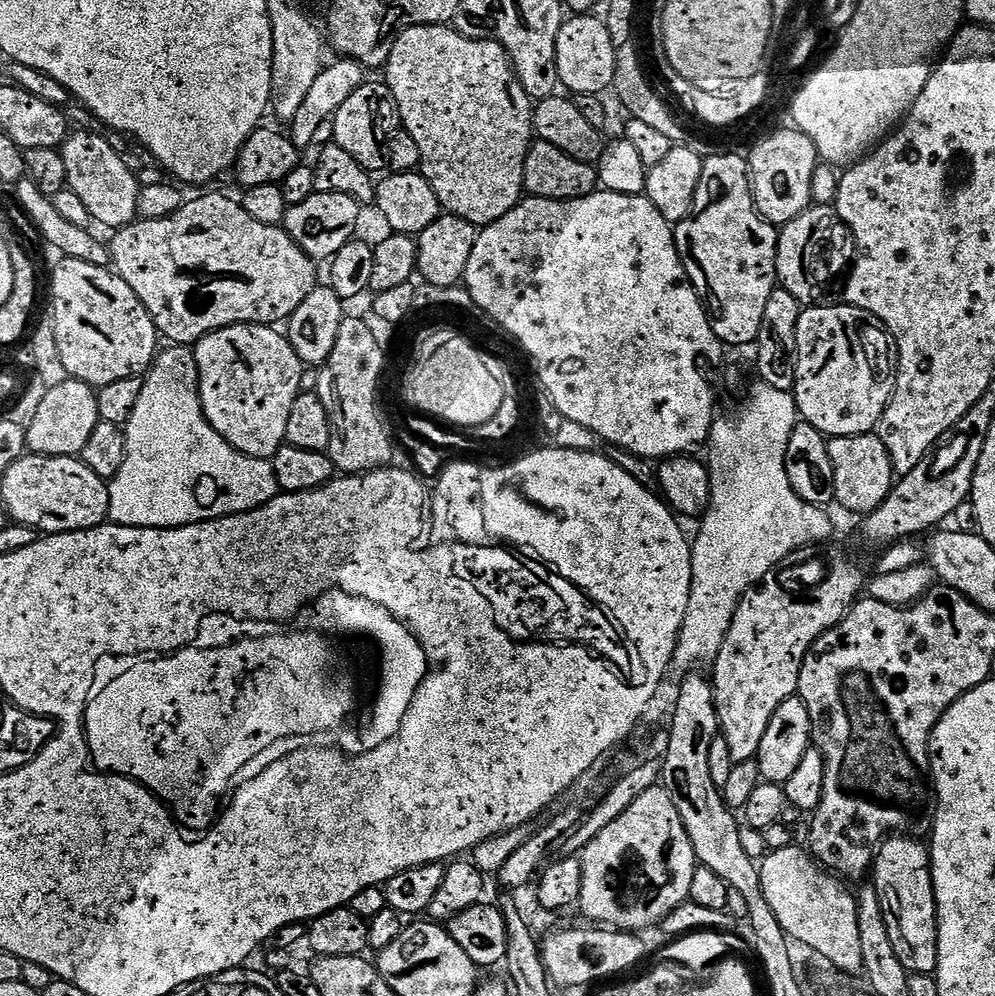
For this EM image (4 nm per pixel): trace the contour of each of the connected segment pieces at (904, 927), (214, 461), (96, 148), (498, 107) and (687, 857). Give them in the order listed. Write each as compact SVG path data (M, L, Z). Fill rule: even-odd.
M896 834L881 843L874 857L874 873L876 872L874 887L878 894L878 902L882 904L882 918L886 920L890 943L894 946L894 954L898 954L898 962L902 962L902 966L906 966L910 974L931 977L936 971L938 962L938 926L932 885L932 862L929 849L925 845L923 848L916 840L919 839L908 834Z
M168 346L165 352L163 349L157 355L152 362L152 367L148 369L144 376L142 394L138 394L138 406L134 406L134 414L130 414L127 424L123 425L123 430L126 438L126 462L122 462L122 470L118 470L118 474L108 484L108 493L110 494L108 520L111 523L121 524L122 526L134 526L135 528L181 528L191 524L201 524L203 520L233 516L239 512L249 512L255 508L260 508L266 502L273 500L281 491L278 478L272 469L271 460L259 460L234 450L234 446L230 446L226 442L226 438L222 438L222 434L218 434L218 430L214 430L214 426L210 426L210 422L202 410L200 375L196 372L196 358L191 347Z
M73 131L60 148L62 162L66 162L67 187L90 210L93 221L105 224L111 230L119 230L137 219L137 206L141 185L136 184L136 176L128 169L129 161L112 149L112 144L96 132Z
M413 24L411 28L403 29L391 41L388 49L387 72L386 83L388 89L394 94L394 102L398 102L403 131L408 132L410 138L414 138L415 144L418 145L418 151L422 153L418 171L421 176L425 176L430 182L434 194L438 194L441 209L445 213L465 219L466 222L475 226L493 224L498 222L498 218L510 214L510 210L514 210L525 195L524 167L526 166L526 154L528 153L528 147L534 142L532 126L534 101L526 94L522 82L517 78L508 51L497 40L471 40L468 36L463 36L461 32L456 31L455 27L446 24Z
M663 786L652 787L634 802L598 838L582 849L579 857L581 862L582 880L581 896L578 909L585 916L585 921L595 922L600 926L615 928L622 932L639 933L640 928L659 925L680 904L688 900L690 882L694 879L697 868L694 846L686 834L686 826L682 826L682 818L675 809L674 802L667 789Z

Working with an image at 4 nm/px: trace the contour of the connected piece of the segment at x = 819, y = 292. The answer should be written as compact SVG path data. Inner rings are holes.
M818 204L810 206L802 214L798 214L798 218L794 218L788 224L783 225L778 232L780 237L776 251L778 284L779 287L790 290L790 294L794 294L794 298L798 298L798 302L802 306L819 306L825 303L829 299L828 291L831 290L832 283L840 275L840 279L845 275L854 256L854 241L848 228L844 225L844 219L836 213L835 207L828 205L827 208L824 204Z

